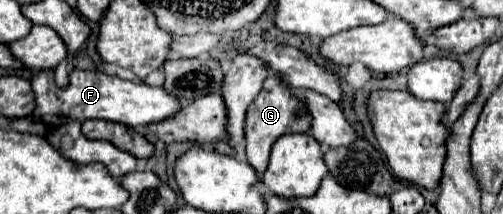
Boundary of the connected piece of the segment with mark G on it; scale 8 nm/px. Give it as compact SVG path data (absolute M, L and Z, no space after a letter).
M269 73L267 79L263 81L263 89L261 89L259 97L247 109L247 117L245 117L247 163L257 171L259 177L267 169L269 151L271 151L271 145L275 143L277 137L281 137L285 133L305 133L305 131L309 131L309 113L305 111L305 107L301 107L301 103L297 103L297 99L293 99L291 93L293 93L293 89L285 87L281 83L281 79L277 79L277 75Z

